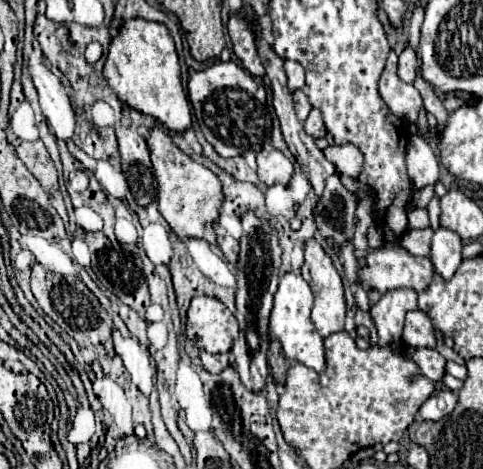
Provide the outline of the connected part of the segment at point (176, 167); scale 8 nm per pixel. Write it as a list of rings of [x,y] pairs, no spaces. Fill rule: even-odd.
[[[160,126],[150,128],[148,148],[154,166],[154,176],[158,182],[158,208],[174,230],[174,234],[180,238],[204,238],[214,244],[216,234],[212,222],[218,220],[218,208],[224,200],[218,176],[204,164],[184,154]]]

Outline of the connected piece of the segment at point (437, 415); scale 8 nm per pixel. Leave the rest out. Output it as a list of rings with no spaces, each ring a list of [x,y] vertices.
[[[440,390],[434,392],[422,406],[420,406],[420,416],[422,420],[434,420],[438,422],[440,418],[448,416],[454,410],[456,404],[456,394],[450,390]]]

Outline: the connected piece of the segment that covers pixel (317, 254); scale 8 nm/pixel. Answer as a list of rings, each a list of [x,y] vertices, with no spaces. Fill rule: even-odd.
[[[308,240],[304,246],[304,264],[302,264],[302,278],[310,284],[314,292],[314,308],[312,308],[312,322],[322,338],[340,332],[344,328],[346,318],[346,302],[344,302],[344,288],[340,274],[336,272],[332,260],[326,256],[322,246],[316,240]]]

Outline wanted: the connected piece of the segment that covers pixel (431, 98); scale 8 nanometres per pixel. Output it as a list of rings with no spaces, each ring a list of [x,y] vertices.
[[[418,56],[418,76],[416,76],[416,80],[414,80],[414,88],[418,88],[426,112],[434,114],[436,120],[438,120],[438,126],[442,128],[444,122],[446,122],[446,118],[448,118],[448,110],[444,108],[444,104],[442,104],[440,98],[436,96],[434,88],[432,88],[426,80],[422,80],[422,76],[420,76],[420,56]]]

